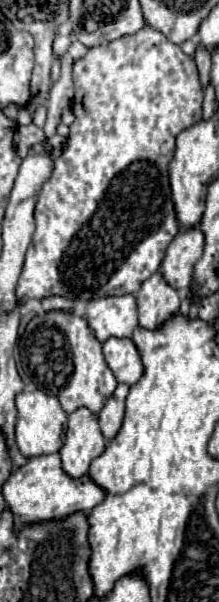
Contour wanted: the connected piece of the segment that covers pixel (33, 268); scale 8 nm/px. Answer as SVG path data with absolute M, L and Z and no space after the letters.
M144 27L142 31L134 35L124 35L122 39L116 39L104 47L94 47L90 49L82 59L76 59L72 63L72 81L74 81L74 101L72 101L72 111L76 115L74 123L70 125L70 137L64 145L64 153L54 161L54 171L52 177L42 185L34 219L36 219L36 231L32 237L32 243L26 251L26 261L24 269L16 287L16 299L18 303L26 303L28 299L46 299L52 295L60 295L66 299L82 299L90 301L94 297L112 297L112 295L126 295L126 293L136 293L142 283L152 277L162 263L162 257L166 253L166 247L178 233L178 223L174 215L174 205L170 199L170 185L168 185L168 163L174 157L176 149L176 135L186 131L188 127L196 125L202 119L202 85L198 81L198 69L194 59L190 59L178 45L170 43L160 31L154 31L150 27Z

